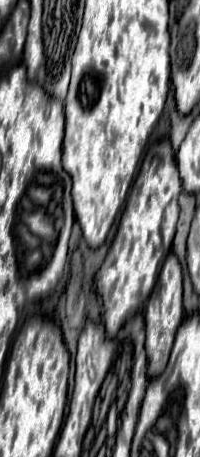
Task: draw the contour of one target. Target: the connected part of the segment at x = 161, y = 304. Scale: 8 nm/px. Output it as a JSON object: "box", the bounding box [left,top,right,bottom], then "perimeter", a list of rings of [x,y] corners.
{"box":[145,251,183,377],"perimeter":[[[171,251],[161,267],[159,279],[155,283],[155,289],[151,291],[151,297],[147,301],[145,307],[145,327],[147,327],[147,341],[145,341],[145,351],[149,357],[149,377],[157,377],[163,373],[171,347],[173,347],[173,339],[175,339],[175,331],[179,327],[179,323],[183,321],[183,285],[181,285],[181,265],[177,261],[177,255]]]}

